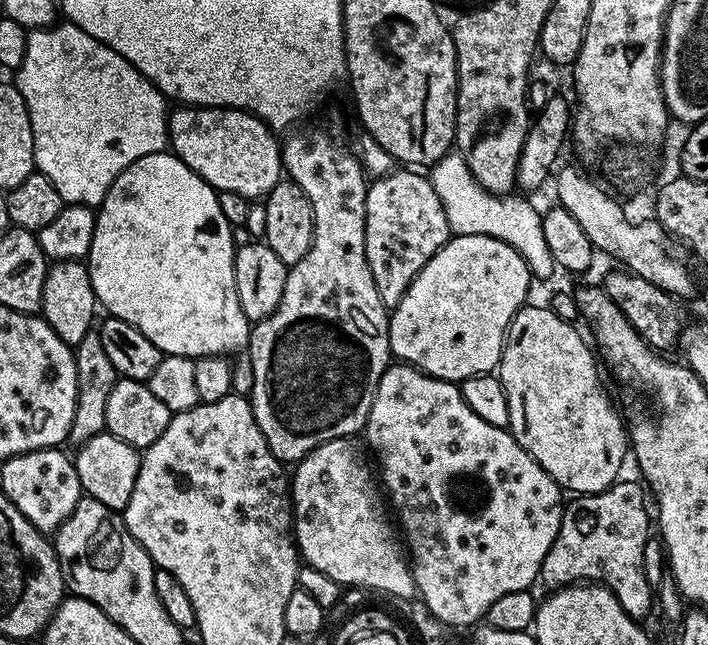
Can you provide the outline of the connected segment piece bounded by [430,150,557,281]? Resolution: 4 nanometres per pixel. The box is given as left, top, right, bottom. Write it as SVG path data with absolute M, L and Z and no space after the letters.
M455 150L445 154L437 164L431 165L430 179L442 208L446 210L448 231L452 236L489 236L498 238L498 242L506 242L518 250L518 254L522 254L526 266L537 281L548 280L552 272L557 271L550 246L546 246L546 238L542 234L544 218L541 209L523 200L523 195L495 196L493 192L488 192L476 181L474 174L470 174L470 166L466 166L463 156Z

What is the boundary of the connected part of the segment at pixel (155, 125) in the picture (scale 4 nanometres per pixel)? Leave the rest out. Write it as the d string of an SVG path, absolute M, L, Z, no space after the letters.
M56 22L49 28L29 31L25 38L24 61L19 68L15 69L14 76L16 76L14 77L16 88L22 94L22 98L26 102L26 110L30 114L30 126L34 134L35 171L50 180L51 185L55 190L58 190L58 194L61 195L65 204L85 204L87 208L99 209L101 202L104 201L110 190L110 186L114 186L118 174L122 174L122 170L126 170L126 166L138 162L138 158L146 158L146 154L162 152L169 147L168 118L170 107L168 108L169 101L164 93L151 80L147 80L130 62L126 62L126 58L122 58L122 54L110 50L110 46L98 42L98 38L90 38L90 34L86 34L86 30L82 30L78 26L67 22Z

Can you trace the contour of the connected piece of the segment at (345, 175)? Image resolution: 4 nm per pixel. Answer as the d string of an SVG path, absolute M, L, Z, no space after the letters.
M336 116L330 117L325 124L320 124L317 128L308 128L305 132L295 132L291 133L293 136L288 141L286 139L283 141L282 168L287 179L295 182L304 191L306 198L310 198L310 206L314 214L312 245L310 250L306 250L306 258L302 258L302 262L289 267L286 286L282 290L282 302L278 302L274 314L255 321L251 325L246 349L246 359L252 363L252 390L250 393L252 413L257 426L262 430L262 434L270 446L270 450L282 462L289 462L288 460L299 462L306 454L310 454L310 450L314 450L334 438L355 437L363 429L364 423L368 421L370 406L374 402L374 394L378 390L378 382L390 366L390 357L392 356L388 341L390 312L385 308L382 298L378 298L378 286L374 286L374 274L370 274L370 262L366 262L364 227L366 226L366 198L368 197L369 181L366 179L364 165L359 155L355 151L351 152L344 145L344 128Z

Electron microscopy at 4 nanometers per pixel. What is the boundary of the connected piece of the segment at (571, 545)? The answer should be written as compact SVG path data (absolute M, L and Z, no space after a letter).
M623 480L610 485L604 492L580 494L565 503L560 529L542 562L538 580L548 590L571 586L577 582L603 584L616 595L622 610L626 610L632 620L644 622L652 608L654 612L654 586L644 573L644 547L650 535L648 508L644 505L645 489L640 489L632 480Z

